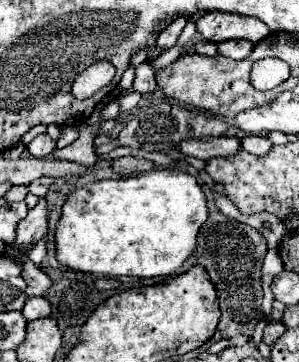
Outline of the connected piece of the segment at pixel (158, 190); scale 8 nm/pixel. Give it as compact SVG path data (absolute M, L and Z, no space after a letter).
M156 169L156 171L148 171L148 173L140 173L140 175L132 175L126 179L102 179L102 181L94 181L88 183L76 191L72 191L62 207L62 217L58 221L56 227L56 257L62 265L74 269L74 271L82 271L82 273L94 273L94 275L110 275L110 277L120 277L120 275L134 275L134 277L156 277L156 275L170 275L174 271L178 271L182 267L182 263L194 253L196 249L196 235L200 231L200 227L204 225L204 221L208 219L208 205L206 205L206 197L202 193L202 187L198 185L196 177L178 169Z

